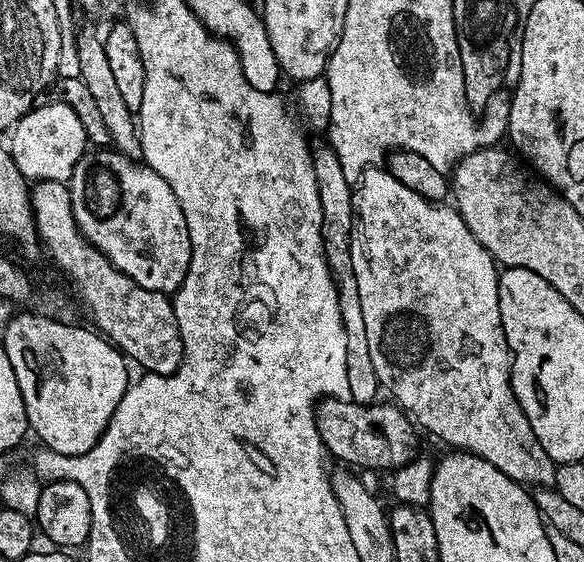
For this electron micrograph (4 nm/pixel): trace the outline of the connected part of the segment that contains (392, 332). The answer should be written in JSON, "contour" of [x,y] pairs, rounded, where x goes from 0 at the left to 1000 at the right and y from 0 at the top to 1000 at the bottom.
{"contour":[[[635,294],[620,308],[604,343],[604,406],[601,407],[601,472],[608,486],[608,500],[615,500],[615,543],[622,543],[622,571],[628,584],[628,614],[635,621],[635,642],[642,649],[646,680],[675,703],[678,722],[702,740],[723,769],[736,767],[748,781],[771,788],[771,797],[789,806],[818,810],[827,820],[841,820],[854,842],[868,842],[884,859],[908,863],[914,868],[947,867],[950,826],[923,792],[923,778],[916,778],[916,763],[909,763],[909,749],[896,735],[889,714],[878,698],[875,680],[875,633],[872,616],[861,593],[858,559],[854,557],[854,488],[853,470],[844,454],[800,407],[789,377],[774,367],[762,368],[760,359],[741,361],[717,343],[709,343],[690,329],[690,322],[676,322],[658,295]]]}

